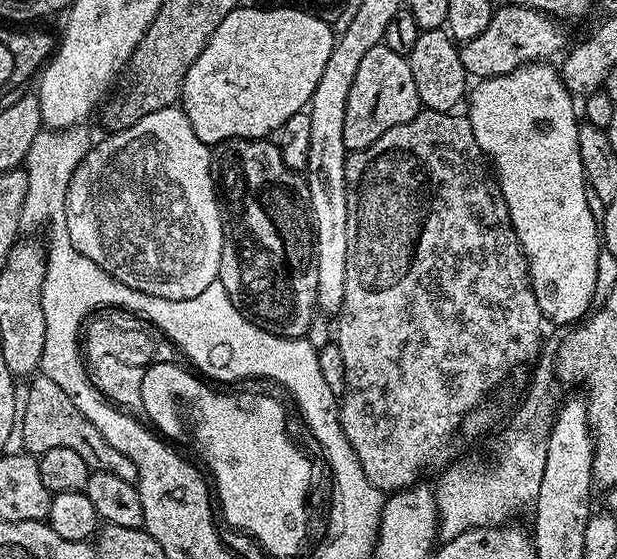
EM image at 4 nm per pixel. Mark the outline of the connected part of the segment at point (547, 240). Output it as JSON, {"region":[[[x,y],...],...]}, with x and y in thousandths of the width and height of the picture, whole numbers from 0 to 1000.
{"region":[[[883,109],[861,111],[843,122],[836,122],[830,131],[802,140],[783,140],[773,148],[775,154],[760,163],[759,184],[762,199],[759,209],[765,222],[765,236],[771,243],[771,258],[780,265],[781,274],[797,292],[799,309],[807,320],[807,335],[820,360],[820,370],[827,381],[827,392],[833,403],[836,422],[846,438],[846,449],[853,454],[853,463],[859,474],[859,499],[862,515],[869,522],[869,544],[875,544],[875,558],[887,578],[900,576],[904,583],[922,585],[925,580],[938,578],[951,567],[953,556],[963,540],[963,517],[966,515],[968,458],[972,445],[972,401],[963,394],[958,377],[953,374],[948,336],[951,333],[948,308],[943,304],[940,258],[935,256],[937,229],[940,211],[930,206],[930,182],[917,152],[911,147],[909,131],[898,125]]]}

